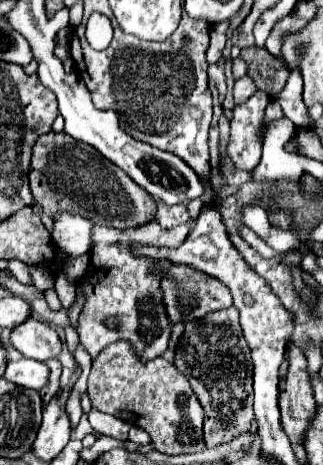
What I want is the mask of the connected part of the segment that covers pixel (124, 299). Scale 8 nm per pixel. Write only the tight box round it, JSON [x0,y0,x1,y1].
[78,220,190,360]

